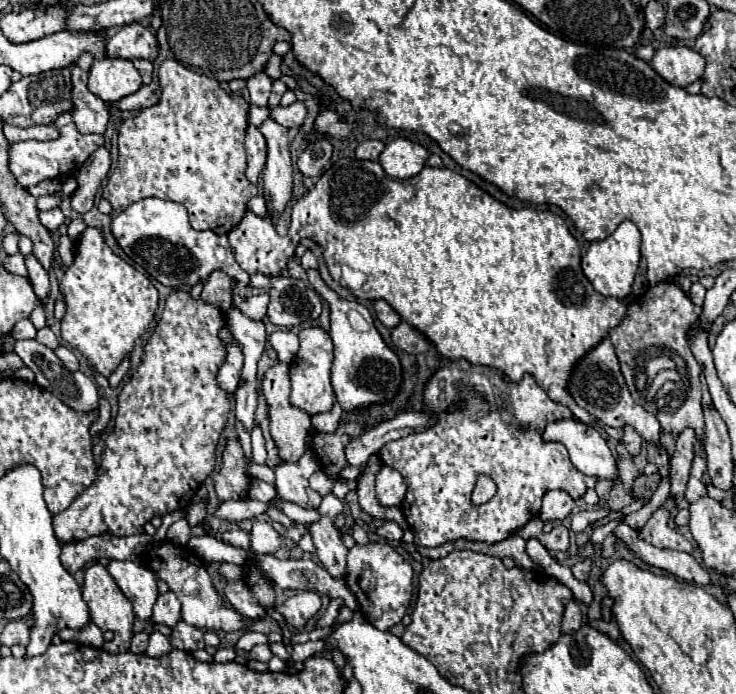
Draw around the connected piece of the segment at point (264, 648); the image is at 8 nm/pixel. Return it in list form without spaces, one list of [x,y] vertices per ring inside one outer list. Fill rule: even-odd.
[[[256,645],[250,651],[250,659],[256,659],[256,661],[270,661],[272,657],[274,655],[272,655],[272,651],[270,651],[268,645]]]

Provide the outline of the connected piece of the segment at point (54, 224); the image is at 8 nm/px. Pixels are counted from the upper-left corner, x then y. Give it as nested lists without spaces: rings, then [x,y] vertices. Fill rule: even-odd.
[[[58,207],[48,209],[48,211],[40,211],[40,223],[50,231],[58,231],[58,227],[64,223],[64,215]]]

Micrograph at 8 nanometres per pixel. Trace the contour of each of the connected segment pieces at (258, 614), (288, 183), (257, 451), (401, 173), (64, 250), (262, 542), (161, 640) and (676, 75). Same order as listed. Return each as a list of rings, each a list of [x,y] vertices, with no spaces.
[[[228,581],[224,591],[226,591],[226,597],[232,603],[232,607],[236,611],[240,611],[244,617],[248,617],[248,619],[266,617],[264,607],[250,595],[250,591],[244,585],[244,581]]]
[[[266,119],[260,125],[262,135],[268,141],[268,161],[262,173],[264,195],[268,197],[270,219],[276,221],[290,201],[292,195],[292,165],[290,165],[290,141],[286,137],[288,129],[280,123]]]
[[[254,427],[251,432],[252,458],[258,464],[265,464],[267,451],[260,427]]]
[[[394,139],[386,145],[386,149],[380,155],[380,165],[390,177],[396,179],[408,179],[422,171],[426,159],[430,157],[430,151],[422,147],[416,141],[410,139]]]
[[[62,233],[58,239],[58,255],[60,255],[62,263],[66,263],[66,265],[72,263],[72,247],[74,247],[74,243],[70,241],[70,237]]]
[[[258,521],[250,531],[250,547],[256,553],[271,554],[278,550],[279,534],[270,523]]]
[[[154,631],[154,633],[150,635],[150,643],[148,643],[146,655],[148,655],[148,657],[162,657],[164,653],[170,653],[172,649],[174,649],[174,647],[170,645],[168,637],[162,635],[162,633],[158,633],[158,631]]]
[[[684,45],[658,49],[652,59],[652,67],[658,71],[658,75],[678,87],[688,87],[690,83],[700,79],[704,65],[704,57]]]

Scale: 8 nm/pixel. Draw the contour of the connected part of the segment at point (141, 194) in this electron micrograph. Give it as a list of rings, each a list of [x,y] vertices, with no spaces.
[[[174,59],[162,61],[158,75],[162,89],[160,101],[142,109],[136,117],[126,119],[118,131],[118,165],[102,189],[104,199],[112,203],[116,213],[146,197],[184,203],[190,213],[192,227],[198,231],[210,229],[214,233],[228,233],[244,217],[248,199],[258,193],[258,187],[252,185],[244,175],[244,131],[248,127],[248,103],[244,97],[228,95],[216,79],[198,75]]]

